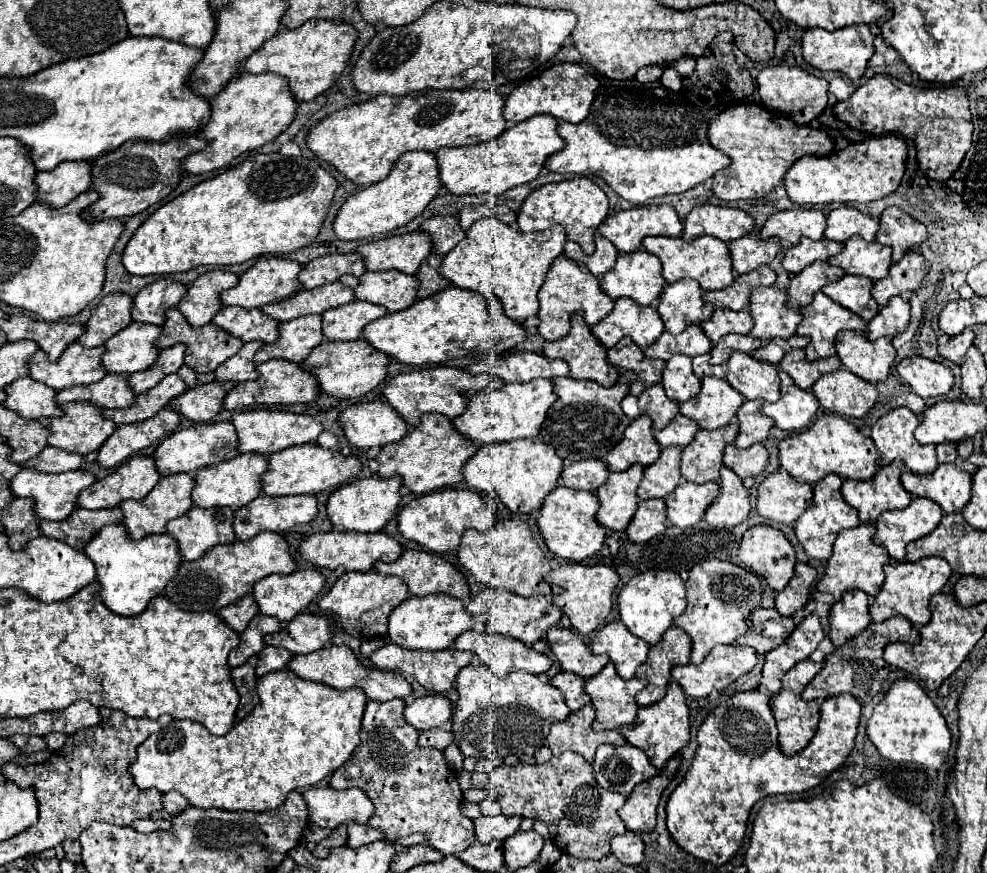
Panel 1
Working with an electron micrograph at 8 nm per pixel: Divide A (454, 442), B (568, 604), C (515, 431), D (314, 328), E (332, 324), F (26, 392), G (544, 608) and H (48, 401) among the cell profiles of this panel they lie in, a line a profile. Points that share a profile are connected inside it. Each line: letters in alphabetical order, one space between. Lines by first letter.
A
B
C
D
E
F H
G

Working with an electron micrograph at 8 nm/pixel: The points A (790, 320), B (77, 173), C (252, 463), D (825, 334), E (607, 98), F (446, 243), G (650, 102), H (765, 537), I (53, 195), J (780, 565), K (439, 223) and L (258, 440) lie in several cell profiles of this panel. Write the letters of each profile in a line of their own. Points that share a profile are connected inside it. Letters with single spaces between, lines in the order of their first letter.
A
B I
C
D
E G
F K
H J
L

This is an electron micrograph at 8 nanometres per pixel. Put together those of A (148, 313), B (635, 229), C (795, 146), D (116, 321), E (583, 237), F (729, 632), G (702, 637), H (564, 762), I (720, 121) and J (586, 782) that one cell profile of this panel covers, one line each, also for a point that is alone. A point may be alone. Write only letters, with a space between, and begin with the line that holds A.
A
B
C I
D
E
F G
H J

